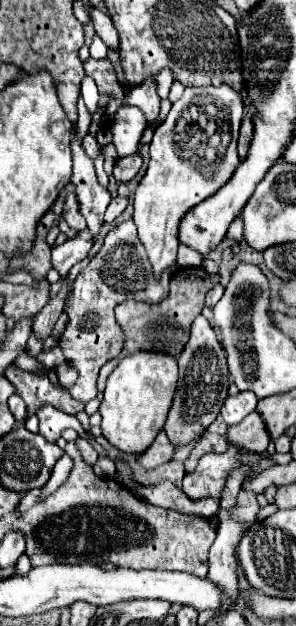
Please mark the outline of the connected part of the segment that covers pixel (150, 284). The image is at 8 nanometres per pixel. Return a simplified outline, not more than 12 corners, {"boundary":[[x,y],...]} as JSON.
{"boundary":[[132,220],[108,232],[74,280],[58,340],[78,370],[68,388],[96,398],[124,334],[114,308],[168,296],[174,266],[152,278]]}

